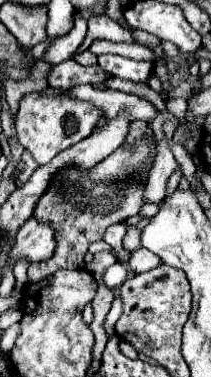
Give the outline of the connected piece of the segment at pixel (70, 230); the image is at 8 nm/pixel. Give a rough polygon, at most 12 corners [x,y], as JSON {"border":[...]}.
{"border":[[82,167],[52,179],[34,217],[56,251],[32,283],[84,263],[88,243],[134,217],[144,189],[94,187]]}

